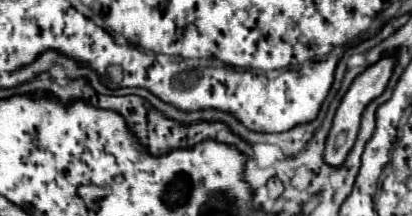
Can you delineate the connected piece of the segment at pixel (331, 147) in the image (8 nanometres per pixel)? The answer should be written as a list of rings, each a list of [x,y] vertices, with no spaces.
[[[385,57],[385,59],[381,59],[379,63],[371,65],[365,73],[361,73],[361,75],[353,81],[353,85],[349,87],[347,95],[343,97],[343,101],[341,101],[337,113],[335,113],[333,127],[331,127],[329,137],[327,137],[327,143],[325,143],[325,157],[323,157],[323,159],[325,159],[327,165],[333,165],[333,167],[337,169],[337,165],[343,165],[343,163],[345,163],[345,157],[349,155],[349,149],[353,147],[353,143],[355,143],[355,139],[357,139],[357,133],[359,133],[361,113],[363,113],[363,109],[365,109],[375,97],[379,97],[379,95],[383,93],[389,77],[391,77],[391,73],[393,73],[393,65],[395,65],[395,59],[393,59],[393,57]]]

